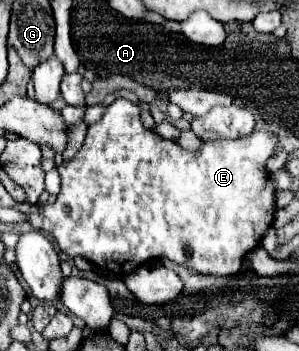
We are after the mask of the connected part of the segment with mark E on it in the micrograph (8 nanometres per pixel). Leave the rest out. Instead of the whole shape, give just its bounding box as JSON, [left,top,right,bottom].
[28,98,280,276]

